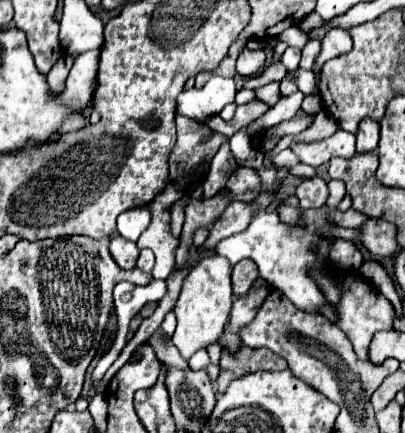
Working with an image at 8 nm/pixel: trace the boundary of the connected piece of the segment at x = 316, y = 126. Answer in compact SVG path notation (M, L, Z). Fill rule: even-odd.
M319 111L313 125L307 131L303 131L299 135L284 136L271 151L265 153L265 165L274 167L273 163L271 163L271 155L288 148L293 142L309 143L317 141L317 139L325 139L325 137L331 137L335 131L337 131L337 125L335 125L333 117L327 115L327 111Z

